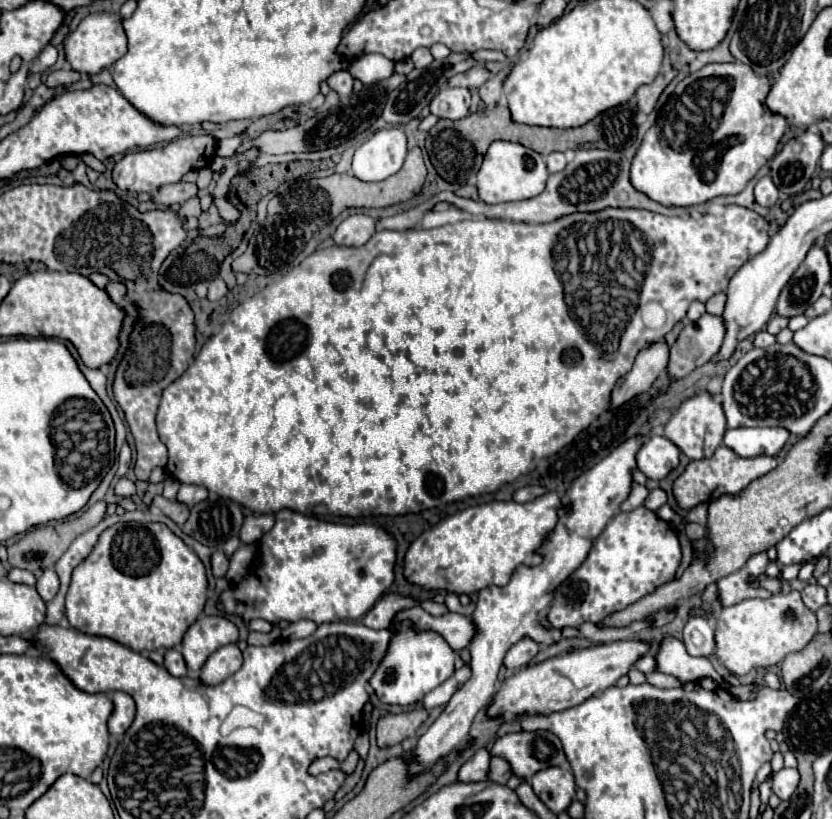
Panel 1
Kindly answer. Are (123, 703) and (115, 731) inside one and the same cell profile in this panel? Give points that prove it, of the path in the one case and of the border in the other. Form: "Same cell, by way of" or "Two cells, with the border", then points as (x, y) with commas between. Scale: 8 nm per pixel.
Same cell, by way of (119, 717)

